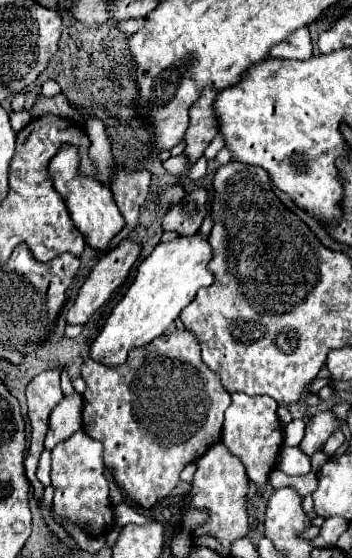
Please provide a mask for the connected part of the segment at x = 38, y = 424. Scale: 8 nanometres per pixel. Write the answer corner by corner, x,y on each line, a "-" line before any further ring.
58,369
36,375
30,381
30,385
26,387
32,437
30,437
30,449
28,449
28,457
26,457
24,465
26,465
26,477
30,479
30,483
34,487
34,499
38,505
42,505
44,485
36,479
36,467
38,467
38,459
44,451
44,435
48,431
48,417
62,397
64,395
60,389
60,371

